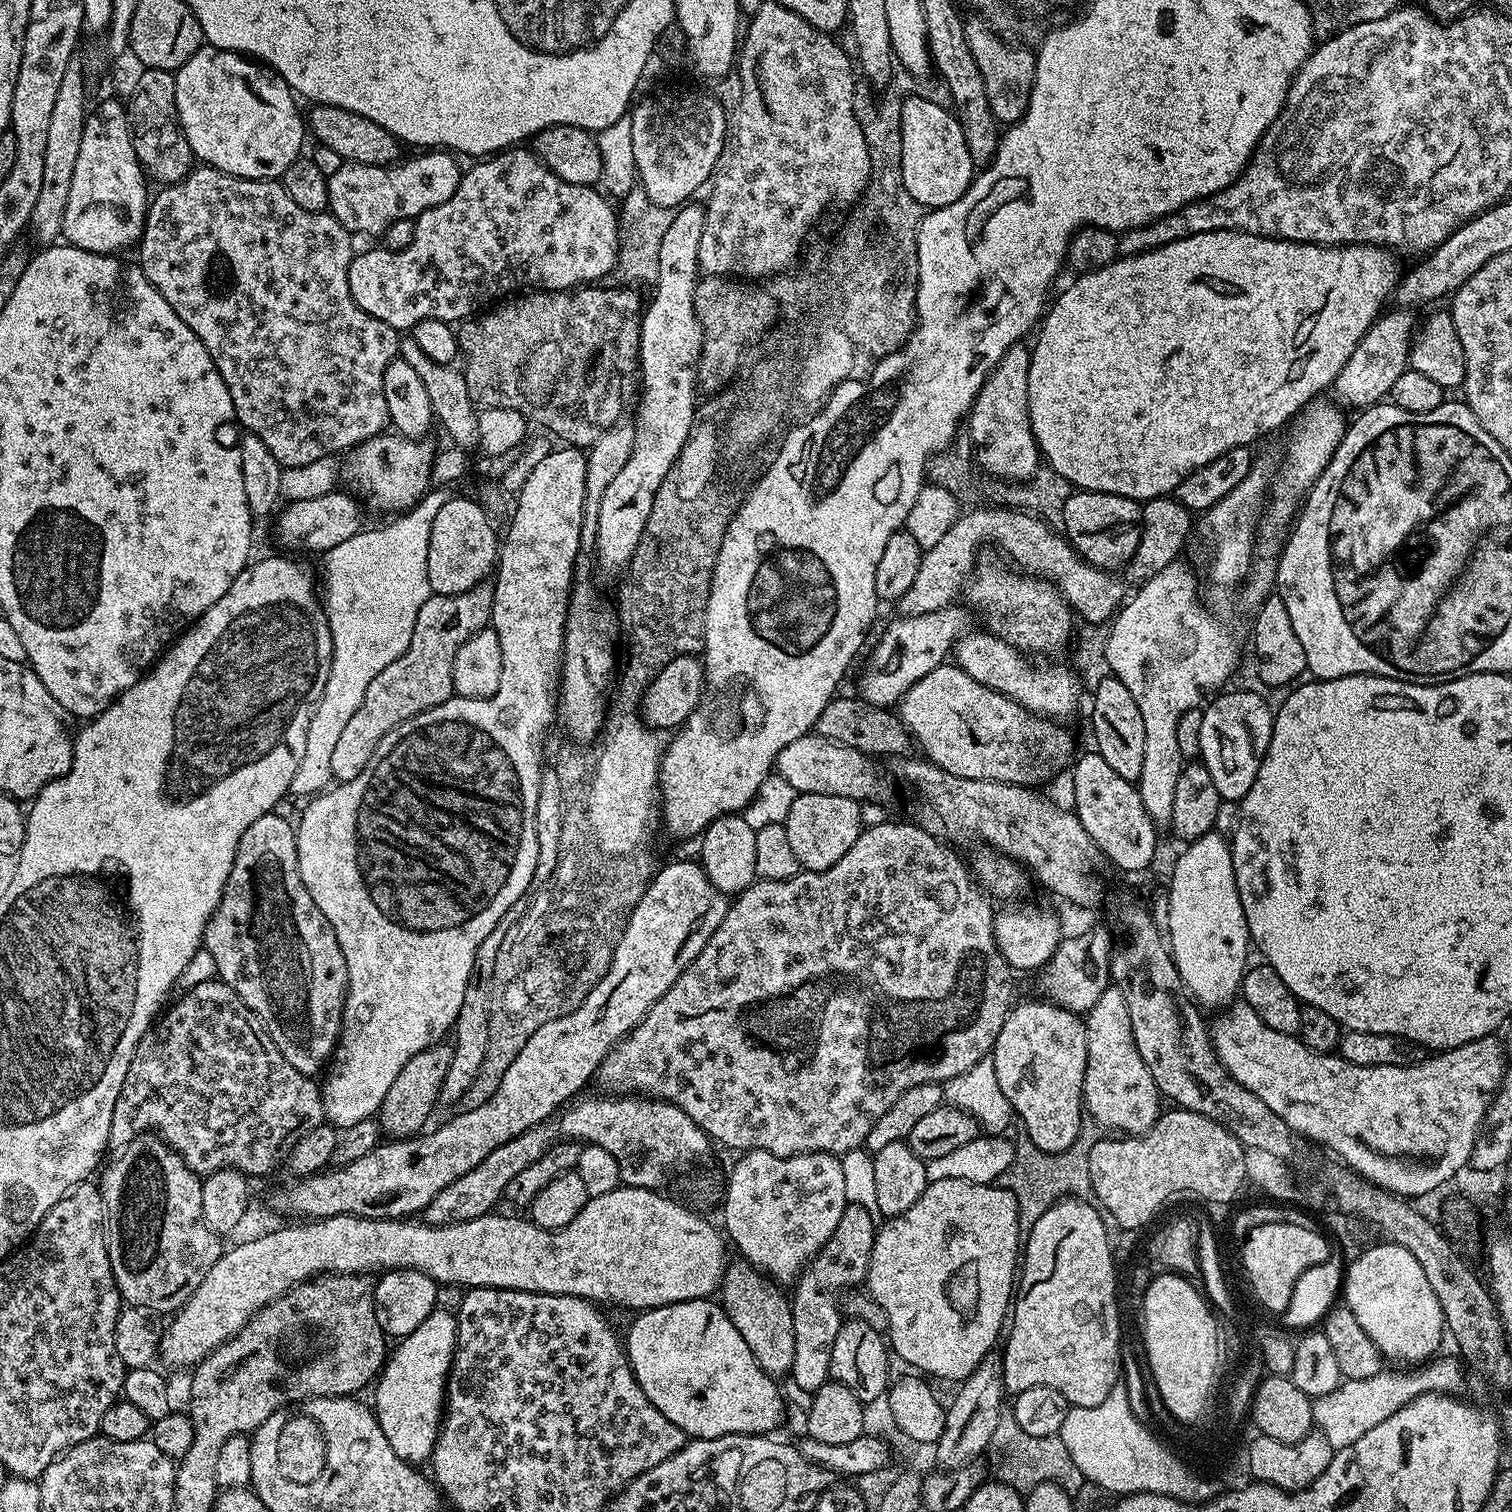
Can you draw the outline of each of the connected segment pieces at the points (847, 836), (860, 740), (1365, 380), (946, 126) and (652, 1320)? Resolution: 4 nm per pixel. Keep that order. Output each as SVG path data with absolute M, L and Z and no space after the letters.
M802 792L794 798L783 826L790 838L794 858L798 858L801 869L809 872L826 870L834 866L834 862L838 862L838 858L842 858L842 854L846 854L850 846L854 846L854 842L858 842L865 827L860 806L861 801L842 798L838 794Z
M859 698L840 699L832 699L826 710L822 710L822 714L816 720L815 735L827 740L836 740L842 746L850 746L859 752L867 752L873 758L881 758L880 756L908 758L913 755L912 735L900 721L899 715L887 708L873 708Z
M1385 311L1372 323L1358 346L1354 346L1354 354L1350 354L1346 366L1342 366L1334 385L1334 393L1336 392L1337 396L1335 399L1341 405L1349 409L1356 408L1355 410L1371 408L1391 393L1394 382L1398 382L1402 373L1409 371L1408 355L1412 349L1414 329L1418 320L1412 317L1415 315L1411 311L1395 311Z
M912 96L907 101L901 103L901 180L906 186L906 194L910 194L910 198L914 198L914 202L918 202L921 209L931 210L934 208L945 208L954 202L958 202L958 198L962 198L966 194L966 190L971 186L974 179L974 165L970 158L970 150L966 150L966 136L962 134L962 126L959 120L947 107L944 108L940 104L935 104L932 100L927 100L924 96Z
M715 1299L683 1300L677 1304L667 1304L661 1308L650 1308L641 1311L637 1316L640 1317L628 1328L628 1340L626 1336L628 1364L636 1375L638 1386L642 1386L646 1398L650 1398L650 1402L654 1402L654 1406L658 1406L658 1410L662 1414L666 1414L666 1418L670 1418L670 1422L674 1422L674 1426L681 1428L685 1437L693 1440L713 1440L719 1436L731 1436L733 1434L763 1436L775 1433L775 1428L779 1426L780 1419L784 1416L784 1400L780 1397L780 1384L763 1372L762 1367L755 1361L754 1354L746 1344L745 1339L742 1338L741 1334L738 1334L733 1322L730 1322L730 1318L727 1317L724 1309Z

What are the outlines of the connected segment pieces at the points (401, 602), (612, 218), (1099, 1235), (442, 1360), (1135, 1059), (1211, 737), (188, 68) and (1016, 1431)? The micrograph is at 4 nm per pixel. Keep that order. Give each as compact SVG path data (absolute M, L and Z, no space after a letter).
M425 494L415 506L392 518L389 524L372 528L369 532L368 529L362 530L326 554L328 573L324 576L324 584L322 580L322 603L332 635L332 673L322 698L312 711L312 721L306 730L306 754L302 754L302 762L288 787L293 797L311 798L333 783L330 757L346 722L350 722L350 714L362 706L366 686L370 686L370 682L378 678L378 674L382 674L390 662L402 658L402 654L406 654L406 646L410 646L410 638L414 638L414 621L418 618L418 610L422 610L422 602L433 595L426 558L430 550L430 526L434 526L437 507L438 500L432 494Z
M513 146L505 151L495 153L487 158L481 159L472 169L465 171L460 178L458 190L442 206L434 206L426 210L421 216L415 217L416 236L410 242L408 248L389 252L383 246L372 248L369 252L353 255L350 262L350 294L354 302L366 314L386 322L386 326L397 330L410 330L418 322L423 320L446 320L449 322L460 322L471 317L475 308L483 306L487 300L499 301L509 294L519 293L521 290L543 290L546 292L562 292L575 289L577 286L591 285L593 282L600 282L604 275L611 273L616 267L616 257L620 255L620 242L622 239L622 224L618 219L617 209L613 201L603 191L595 187L587 188L570 182L562 182L558 174L554 174L536 156L536 153L524 146Z
M1065 1198L1057 1200L1038 1222L1034 1222L1034 1230L1026 1237L1026 1243L1022 1248L1022 1275L1018 1280L1018 1287L1014 1292L1014 1307L1010 1312L1010 1327L1006 1332L1006 1339L1003 1341L1004 1352L1004 1391L1008 1394L1015 1394L1022 1390L1030 1390L1030 1386L1050 1386L1058 1390L1068 1399L1069 1405L1073 1408L1082 1406L1098 1406L1098 1402L1106 1399L1106 1394L1114 1390L1116 1384L1121 1383L1120 1364L1122 1357L1116 1352L1116 1313L1112 1302L1112 1274L1111 1264L1109 1263L1108 1245L1104 1241L1104 1230L1100 1226L1100 1221L1096 1218L1095 1204L1088 1204L1086 1200L1075 1198Z
M433 1310L426 1318L426 1322L422 1322L422 1326L418 1326L418 1330L403 1337L397 1343L400 1345L391 1349L374 1384L374 1389L376 1388L374 1411L376 1421L382 1426L382 1434L386 1434L386 1438L390 1442L390 1446L394 1446L398 1458L408 1461L413 1466L420 1466L423 1460L424 1463L431 1461L446 1407L446 1389L456 1349L456 1318L451 1311L440 1311Z
M1109 986L1090 1006L1084 1020L1086 1026L1086 1074L1084 1075L1083 1107L1097 1120L1108 1127L1117 1128L1117 1133L1138 1136L1141 1132L1149 1132L1156 1125L1156 1119L1162 1114L1162 1097L1146 1062L1142 1062L1142 1054L1138 1054L1138 1046L1134 1042L1134 1026L1130 1026L1130 1014L1126 1010L1126 998L1122 998L1122 990Z
M1221 691L1215 698L1209 699L1204 708L1199 759L1206 770L1210 770L1214 786L1224 790L1246 790L1254 786L1258 766L1262 766L1262 758L1270 746L1274 708L1256 692L1228 691Z
M202 46L180 68L175 69L176 113L180 128L190 142L193 157L201 165L216 168L227 176L247 180L275 180L283 177L290 162L301 159L300 147L306 137L306 120L300 116L297 97L292 87L277 72L245 58L239 52L227 52L225 48Z
M1005 1404L999 1411L997 1429L994 1430L994 1438L990 1446L993 1453L996 1452L999 1462L995 1477L1022 1494L1046 1481L1054 1481L1073 1496L1079 1495L1079 1491L1086 1486L1084 1475L1075 1465L1060 1436L1027 1434L1014 1418L1011 1405Z

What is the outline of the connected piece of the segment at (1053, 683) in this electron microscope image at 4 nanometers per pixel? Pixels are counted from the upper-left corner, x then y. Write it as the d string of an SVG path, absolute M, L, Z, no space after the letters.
M970 630L954 644L956 667L970 674L974 682L982 682L982 686L1016 700L1037 716L1064 718L1060 716L1074 715L1076 707L1080 704L1080 692L1082 693L1077 673L1072 673L1060 664L1031 664L1028 660L1031 659L1025 653L987 630Z

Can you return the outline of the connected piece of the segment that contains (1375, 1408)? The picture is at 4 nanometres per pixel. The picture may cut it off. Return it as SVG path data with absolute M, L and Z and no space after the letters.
M1437 1355L1423 1366L1415 1367L1418 1369L1414 1372L1388 1372L1389 1370L1382 1370L1378 1374L1374 1374L1374 1378L1341 1379L1340 1385L1334 1390L1330 1390L1330 1394L1322 1394L1313 1399L1312 1423L1315 1431L1323 1434L1326 1442L1330 1442L1333 1450L1345 1448L1350 1446L1350 1442L1358 1442L1358 1438L1362 1438L1362 1434L1374 1430L1374 1426L1379 1426L1380 1423L1386 1422L1386 1418L1390 1418L1390 1414L1398 1414L1398 1410L1402 1410L1402 1406L1414 1402L1418 1396L1463 1393L1460 1391L1464 1388L1465 1365L1455 1355L1452 1355L1453 1357L1444 1355Z

